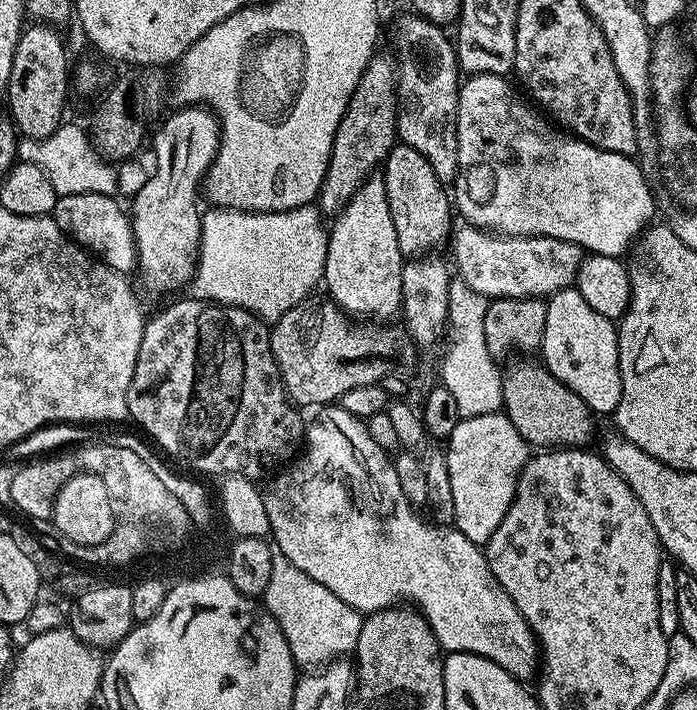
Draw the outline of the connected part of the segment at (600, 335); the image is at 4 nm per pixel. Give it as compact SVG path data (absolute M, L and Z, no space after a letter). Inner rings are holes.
M573 286L564 288L547 297L546 326L542 345L542 363L584 402L593 413L615 413L622 398L622 374L620 373L620 347L618 346L617 325L607 320Z

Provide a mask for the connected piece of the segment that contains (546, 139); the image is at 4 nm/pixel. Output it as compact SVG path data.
M472 74L460 85L456 111L458 179L454 184L455 211L459 215L461 212L467 223L497 234L549 236L574 242L588 254L623 257L636 243L637 236L653 223L652 215L656 212L656 200L644 177L645 169L633 157L602 150L561 130L545 119L519 91L516 93L508 82L505 77L494 74Z

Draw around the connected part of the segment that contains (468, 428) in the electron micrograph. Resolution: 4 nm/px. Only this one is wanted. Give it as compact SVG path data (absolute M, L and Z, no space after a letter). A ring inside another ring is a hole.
M503 411L466 416L446 438L450 487L454 493L454 527L470 542L484 546L498 530L510 502L514 502L516 483L530 459L530 446L514 430Z

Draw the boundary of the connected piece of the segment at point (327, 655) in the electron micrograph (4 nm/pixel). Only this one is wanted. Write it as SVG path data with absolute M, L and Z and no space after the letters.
M273 547L274 566L270 569L270 586L266 586L262 603L276 619L292 651L292 661L300 670L320 670L332 661L355 653L358 634L362 634L364 616L350 607L338 594L326 590L322 582L314 582L282 550Z

